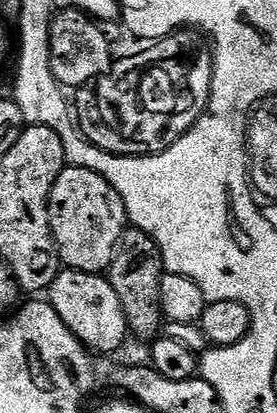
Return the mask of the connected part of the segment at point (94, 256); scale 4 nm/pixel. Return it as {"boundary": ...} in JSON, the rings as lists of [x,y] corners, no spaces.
{"boundary":[[[69,164],[58,175],[48,196],[48,218],[60,260],[69,269],[103,274],[116,258],[126,228],[124,204],[102,175]]]}

